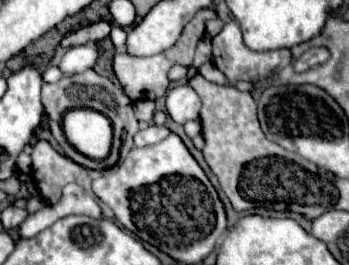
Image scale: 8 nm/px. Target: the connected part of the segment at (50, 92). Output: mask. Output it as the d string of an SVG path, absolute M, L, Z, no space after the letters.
M87 70L87 72L83 72L83 74L73 74L73 76L63 76L57 84L45 84L45 86L43 86L43 108L45 108L45 114L47 114L47 118L49 118L49 130L51 130L53 138L59 142L59 146L63 148L63 152L69 154L73 162L77 162L77 164L81 164L81 166L85 166L85 168L93 168L93 170L111 168L111 166L119 160L121 136L119 136L119 132L117 132L117 136L115 136L115 140L113 140L113 150L109 152L109 156L107 156L105 160L101 160L101 162L89 160L89 158L85 158L83 154L79 154L79 152L63 138L63 134L61 134L61 118L63 118L63 112L69 110L69 108L101 108L103 114L113 116L113 118L115 118L115 116L133 114L133 102L129 102L129 98L125 100L123 96L125 96L125 94L123 94L121 88L117 88L109 78L99 76L95 70Z

